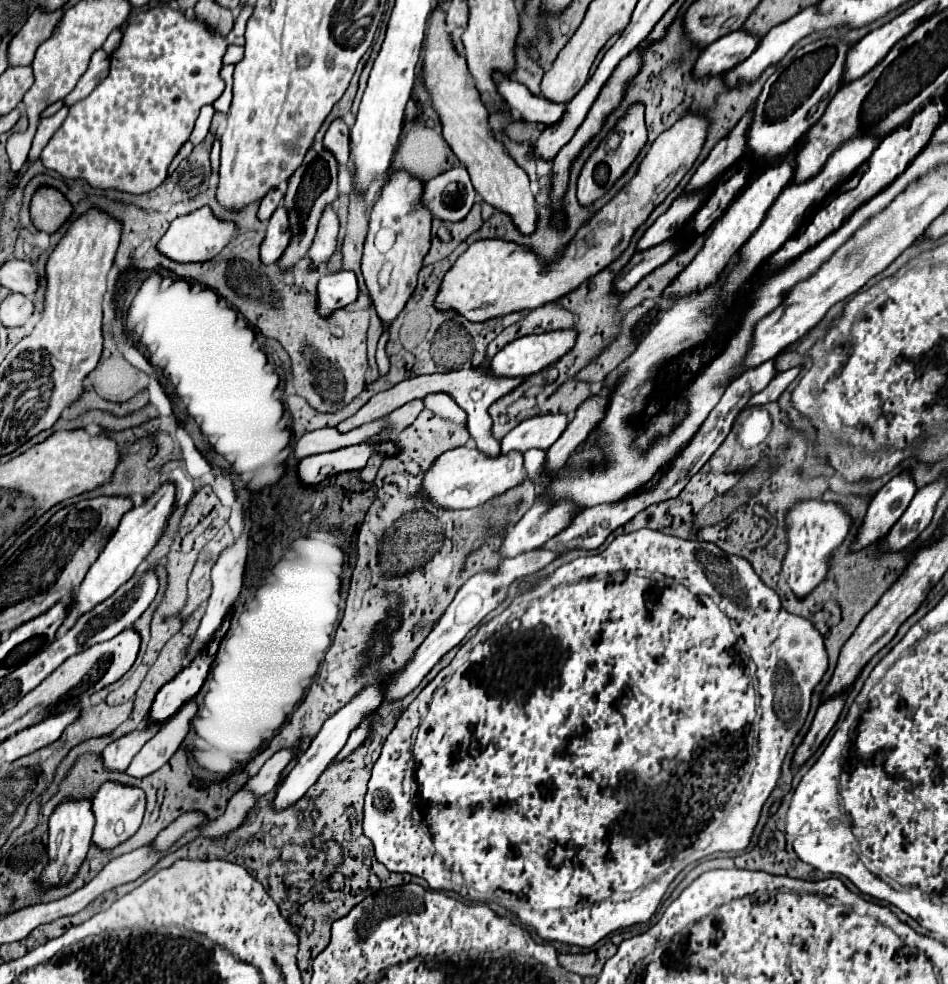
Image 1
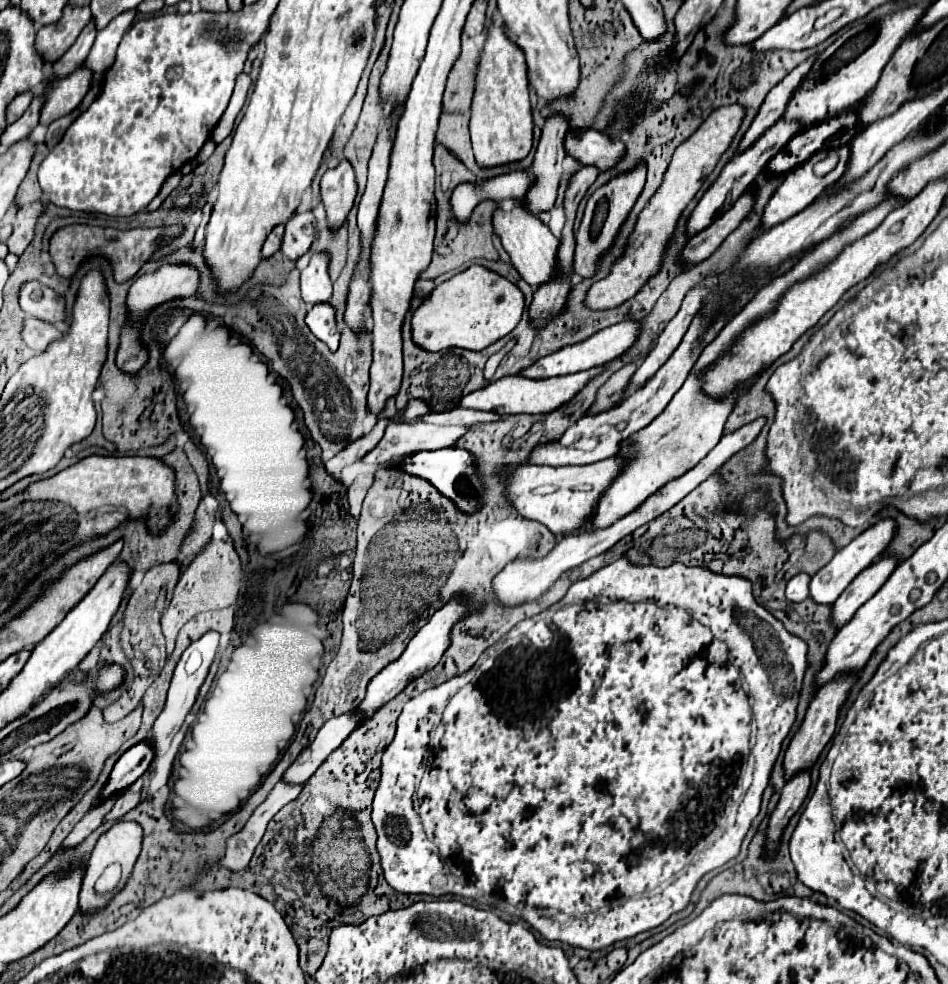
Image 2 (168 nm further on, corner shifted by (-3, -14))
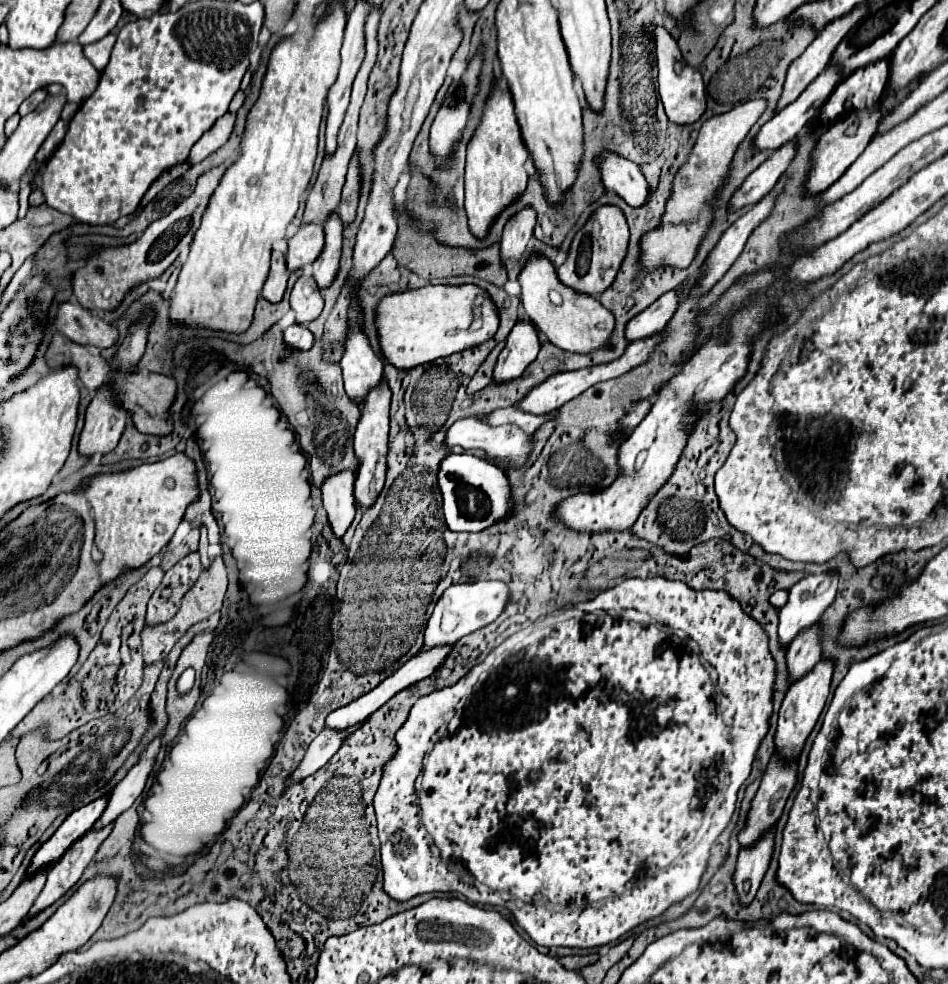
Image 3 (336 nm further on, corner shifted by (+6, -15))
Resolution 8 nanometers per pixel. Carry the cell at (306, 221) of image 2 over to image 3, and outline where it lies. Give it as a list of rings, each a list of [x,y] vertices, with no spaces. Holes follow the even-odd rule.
[[[315,223],[301,225],[299,231],[289,239],[289,249],[285,253],[287,269],[295,271],[317,259],[323,243],[325,243],[325,235],[321,231],[321,225]]]

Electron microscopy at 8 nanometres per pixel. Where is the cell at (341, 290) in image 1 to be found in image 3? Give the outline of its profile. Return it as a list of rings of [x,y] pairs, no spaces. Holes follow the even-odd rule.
[[[293,323],[285,329],[285,341],[297,349],[309,349],[315,343],[315,337],[305,325]]]

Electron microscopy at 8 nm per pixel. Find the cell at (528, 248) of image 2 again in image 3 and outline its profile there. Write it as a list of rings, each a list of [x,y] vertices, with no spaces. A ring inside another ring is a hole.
[[[531,253],[519,273],[521,303],[527,317],[547,335],[551,343],[571,353],[591,353],[601,347],[613,331],[615,319],[595,297],[577,293],[557,279],[555,265],[541,253]]]

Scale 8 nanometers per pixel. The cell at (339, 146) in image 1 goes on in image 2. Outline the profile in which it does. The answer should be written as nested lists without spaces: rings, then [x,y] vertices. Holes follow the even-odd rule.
[[[342,160],[334,170],[328,170],[322,176],[320,192],[322,192],[322,204],[326,210],[328,228],[336,232],[346,222],[356,196],[352,166],[346,160]]]

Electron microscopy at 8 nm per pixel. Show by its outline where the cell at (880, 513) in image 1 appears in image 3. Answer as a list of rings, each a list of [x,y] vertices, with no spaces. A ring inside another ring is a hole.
[[[835,573],[805,575],[789,589],[789,601],[779,611],[779,641],[789,645],[793,635],[809,623],[817,623],[837,597],[839,577]]]

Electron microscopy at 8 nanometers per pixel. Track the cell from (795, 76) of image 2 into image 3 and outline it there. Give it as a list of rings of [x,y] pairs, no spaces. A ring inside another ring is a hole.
[[[857,7],[857,11],[851,11],[849,17],[843,15],[841,19],[829,23],[825,31],[817,33],[815,41],[805,49],[805,53],[789,65],[783,91],[777,103],[777,111],[793,103],[805,91],[805,87],[827,67],[833,47],[837,47],[837,43],[845,37],[845,31],[849,31],[849,27],[853,27],[853,23],[861,19],[861,11],[865,11],[865,7]]]

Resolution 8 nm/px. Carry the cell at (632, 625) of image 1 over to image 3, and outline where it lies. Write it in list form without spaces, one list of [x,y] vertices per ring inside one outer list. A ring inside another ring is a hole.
[[[663,577],[625,579],[617,587],[601,591],[595,599],[569,603],[569,607],[557,609],[529,623],[529,627],[493,647],[485,661],[475,665],[469,673],[451,687],[436,689],[429,695],[419,697],[411,707],[407,721],[395,733],[397,751],[383,765],[381,785],[373,799],[381,841],[385,893],[389,893],[397,901],[407,901],[419,893],[459,893],[477,905],[499,905],[509,909],[517,925],[523,927],[537,945],[587,949],[617,941],[627,931],[663,915],[671,905],[681,903],[687,895],[699,889],[711,847],[723,833],[723,829],[731,823],[731,817],[735,813],[737,785],[741,787],[749,777],[753,759],[763,737],[769,731],[769,719],[773,715],[773,685],[777,667],[769,651],[769,637],[763,625],[759,625],[739,607],[737,599],[733,599],[727,591],[697,591],[683,581],[671,581]],[[629,608],[643,611],[649,616],[651,623],[627,621],[621,615],[613,615],[621,609]],[[691,641],[699,643],[700,657],[689,645]],[[503,709],[507,709],[507,725],[491,721],[491,717],[501,717],[491,713],[499,713]]]

